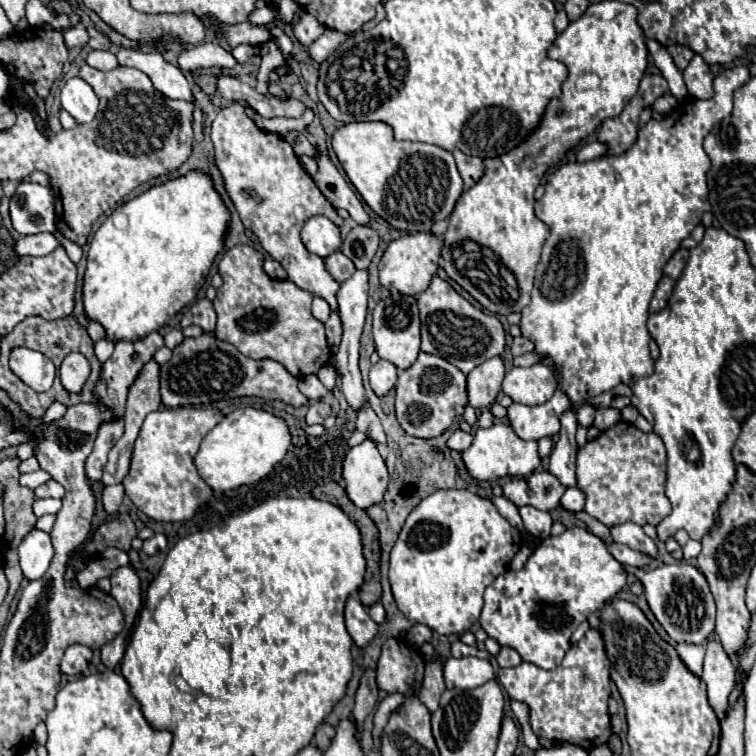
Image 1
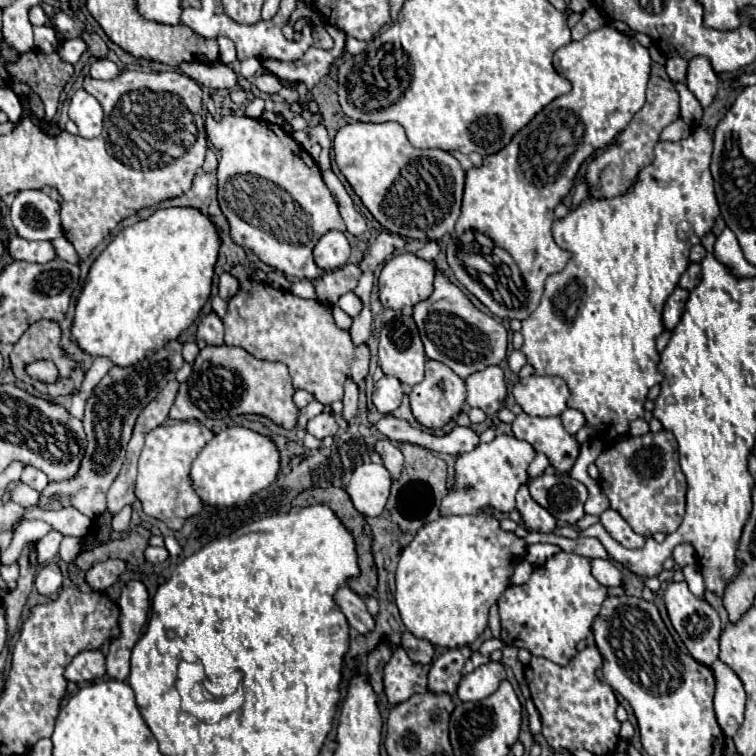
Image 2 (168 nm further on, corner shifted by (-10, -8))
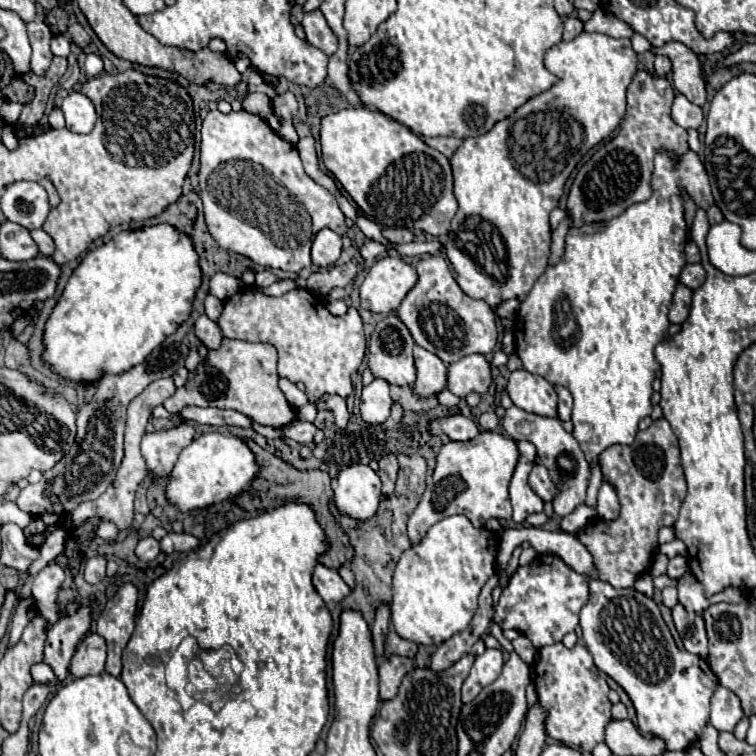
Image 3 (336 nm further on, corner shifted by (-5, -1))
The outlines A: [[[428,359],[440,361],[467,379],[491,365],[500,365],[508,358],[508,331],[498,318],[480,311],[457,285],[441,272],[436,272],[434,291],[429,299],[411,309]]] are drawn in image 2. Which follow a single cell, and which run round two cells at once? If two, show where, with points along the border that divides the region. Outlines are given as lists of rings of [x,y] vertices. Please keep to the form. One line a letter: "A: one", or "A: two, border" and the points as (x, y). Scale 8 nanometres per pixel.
A: one

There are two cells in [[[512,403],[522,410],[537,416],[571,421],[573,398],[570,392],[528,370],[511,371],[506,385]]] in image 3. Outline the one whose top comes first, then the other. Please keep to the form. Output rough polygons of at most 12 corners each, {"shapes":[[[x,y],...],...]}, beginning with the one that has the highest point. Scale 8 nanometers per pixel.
{"shapes":[[[524,369],[506,390],[517,408],[557,418],[554,385]],[[554,385],[557,418],[571,421],[573,398],[564,386]]]}

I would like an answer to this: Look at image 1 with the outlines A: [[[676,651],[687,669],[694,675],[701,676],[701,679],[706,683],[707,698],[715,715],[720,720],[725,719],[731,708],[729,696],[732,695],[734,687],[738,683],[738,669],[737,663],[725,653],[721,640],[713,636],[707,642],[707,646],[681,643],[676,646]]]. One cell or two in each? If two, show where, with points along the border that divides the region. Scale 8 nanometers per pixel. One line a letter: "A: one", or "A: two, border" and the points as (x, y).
A: two, border (706, 646), (702, 661), (700, 675)

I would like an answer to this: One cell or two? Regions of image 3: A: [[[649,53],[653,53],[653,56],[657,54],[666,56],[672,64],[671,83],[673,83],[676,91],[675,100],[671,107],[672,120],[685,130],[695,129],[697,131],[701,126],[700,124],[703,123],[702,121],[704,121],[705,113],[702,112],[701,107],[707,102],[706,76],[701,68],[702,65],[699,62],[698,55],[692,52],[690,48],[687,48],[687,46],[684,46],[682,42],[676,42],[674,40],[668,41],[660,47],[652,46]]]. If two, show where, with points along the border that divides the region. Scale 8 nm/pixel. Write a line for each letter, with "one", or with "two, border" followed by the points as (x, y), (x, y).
A: two, border (676, 93), (685, 95), (695, 104), (701, 106)

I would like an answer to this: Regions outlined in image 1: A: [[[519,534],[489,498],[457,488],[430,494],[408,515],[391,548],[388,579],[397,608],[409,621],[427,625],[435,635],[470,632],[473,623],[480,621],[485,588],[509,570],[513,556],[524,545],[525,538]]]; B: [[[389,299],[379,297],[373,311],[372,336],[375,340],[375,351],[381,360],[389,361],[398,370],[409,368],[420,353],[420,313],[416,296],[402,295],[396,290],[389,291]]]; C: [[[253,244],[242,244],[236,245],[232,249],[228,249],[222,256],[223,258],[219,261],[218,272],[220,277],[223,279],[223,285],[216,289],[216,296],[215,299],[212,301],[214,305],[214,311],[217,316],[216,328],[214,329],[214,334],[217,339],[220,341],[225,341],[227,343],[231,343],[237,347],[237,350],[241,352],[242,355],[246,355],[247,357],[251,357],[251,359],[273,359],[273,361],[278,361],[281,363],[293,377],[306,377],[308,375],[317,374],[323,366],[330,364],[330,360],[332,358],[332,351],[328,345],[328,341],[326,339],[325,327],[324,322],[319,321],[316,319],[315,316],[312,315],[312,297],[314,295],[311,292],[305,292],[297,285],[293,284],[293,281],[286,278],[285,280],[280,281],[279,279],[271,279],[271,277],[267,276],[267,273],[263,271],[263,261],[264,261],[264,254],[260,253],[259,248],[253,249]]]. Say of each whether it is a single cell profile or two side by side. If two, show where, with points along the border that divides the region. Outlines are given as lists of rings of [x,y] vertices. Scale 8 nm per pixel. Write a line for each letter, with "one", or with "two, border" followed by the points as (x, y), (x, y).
A: one
B: one
C: one

